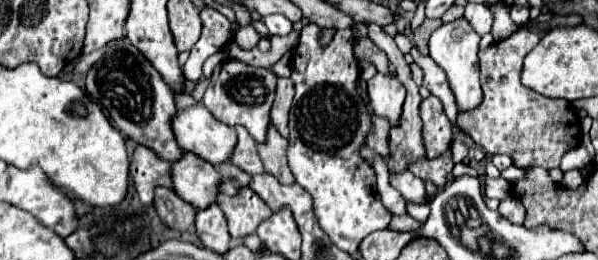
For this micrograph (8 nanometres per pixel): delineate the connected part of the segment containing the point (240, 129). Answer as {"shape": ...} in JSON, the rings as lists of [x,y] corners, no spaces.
{"shape":[[[236,126],[236,132],[238,132],[238,146],[232,154],[232,164],[242,168],[250,176],[266,174],[264,164],[256,150],[256,140],[248,134],[248,130],[244,130],[244,126]]]}

